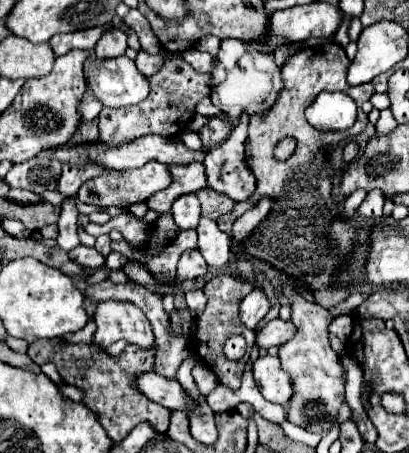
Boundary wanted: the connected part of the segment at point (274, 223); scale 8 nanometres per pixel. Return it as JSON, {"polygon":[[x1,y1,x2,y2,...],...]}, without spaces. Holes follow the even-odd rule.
{"polygon":[[337,43,321,47,303,47,295,55,287,57,287,61,283,63,283,81,287,81,287,85,283,89,283,97,279,97,279,105,275,105,275,109,271,109,271,113,267,113,263,121,255,121,255,117,249,121,245,155,249,169,257,177,257,189,247,201,235,203,235,209,231,213,217,219,219,229,231,235,233,223,247,209,253,209,263,197,271,197,273,205,267,217,239,247,231,245,231,251,255,257,291,279,301,279,313,293,315,303,323,305,325,309,333,309,351,295,349,289,339,287,335,273,347,265,349,255,357,245,359,229,357,223,343,217,341,203,333,201,331,189,335,173,327,153,343,139,349,139,351,135,361,133,367,127,367,115,361,111,361,105,369,101,369,97,375,93,371,83,359,87,351,87,347,83,349,65,351,61,347,59,343,47,339,47],[321,91,341,91,359,105,359,115,351,129,323,133,307,123,305,109],[285,137,293,137,297,141,297,149,287,161,279,161,275,159,273,149]]}

